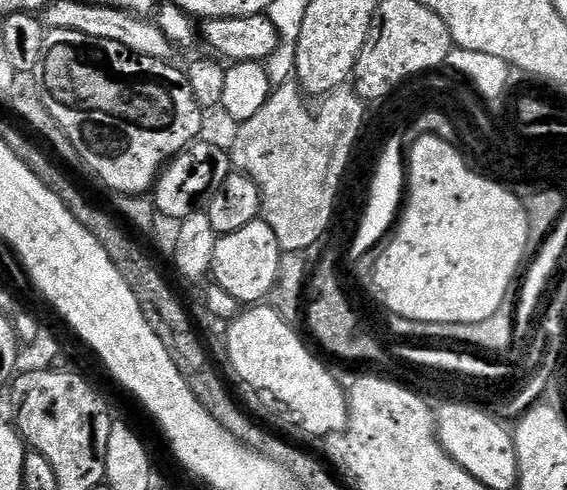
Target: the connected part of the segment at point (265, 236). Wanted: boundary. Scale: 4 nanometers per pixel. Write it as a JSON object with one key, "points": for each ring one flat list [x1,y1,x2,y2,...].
{"points":[[258,217,251,221,251,225,243,225,243,229,238,229,236,233,227,233,218,238,214,247,211,275,216,286,227,289,227,293,231,293,231,297,235,297,238,304,257,305,273,290,282,254,271,225]]}

